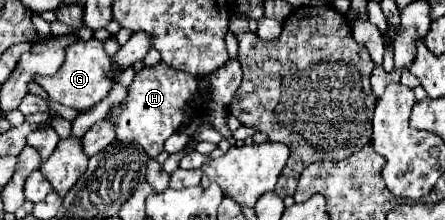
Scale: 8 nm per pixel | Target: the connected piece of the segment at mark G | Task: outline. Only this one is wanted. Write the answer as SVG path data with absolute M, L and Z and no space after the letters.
M95 38L87 40L87 42L77 40L65 48L65 60L63 60L63 64L55 76L37 76L33 80L39 86L43 86L45 92L53 100L57 100L69 108L75 108L75 110L89 110L97 102L101 102L113 86L113 82L107 76L109 64L111 64L111 58L105 54L101 40L95 40Z

